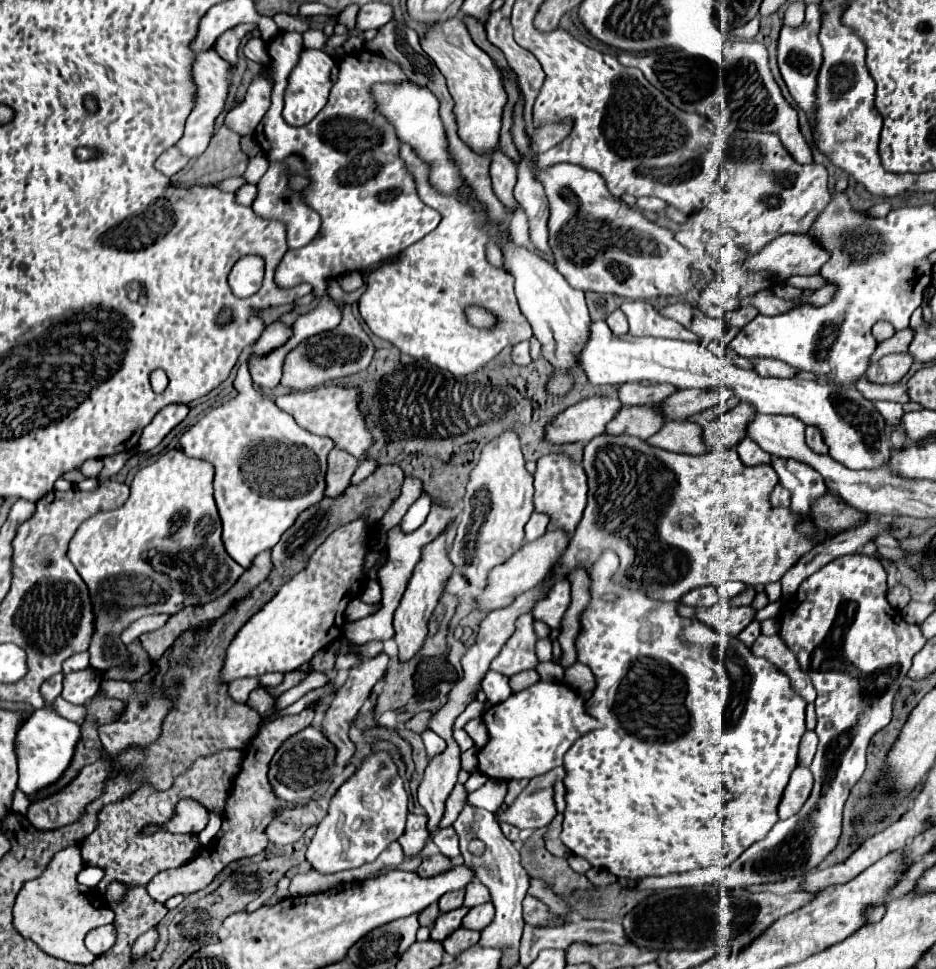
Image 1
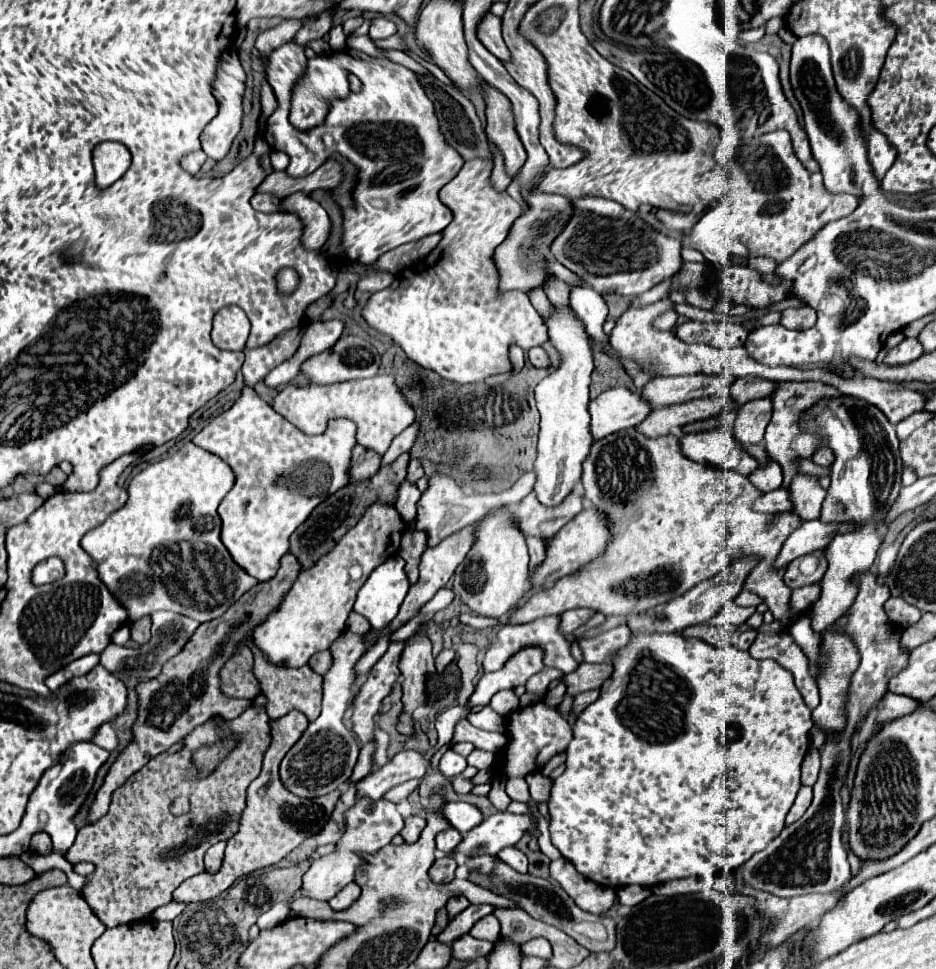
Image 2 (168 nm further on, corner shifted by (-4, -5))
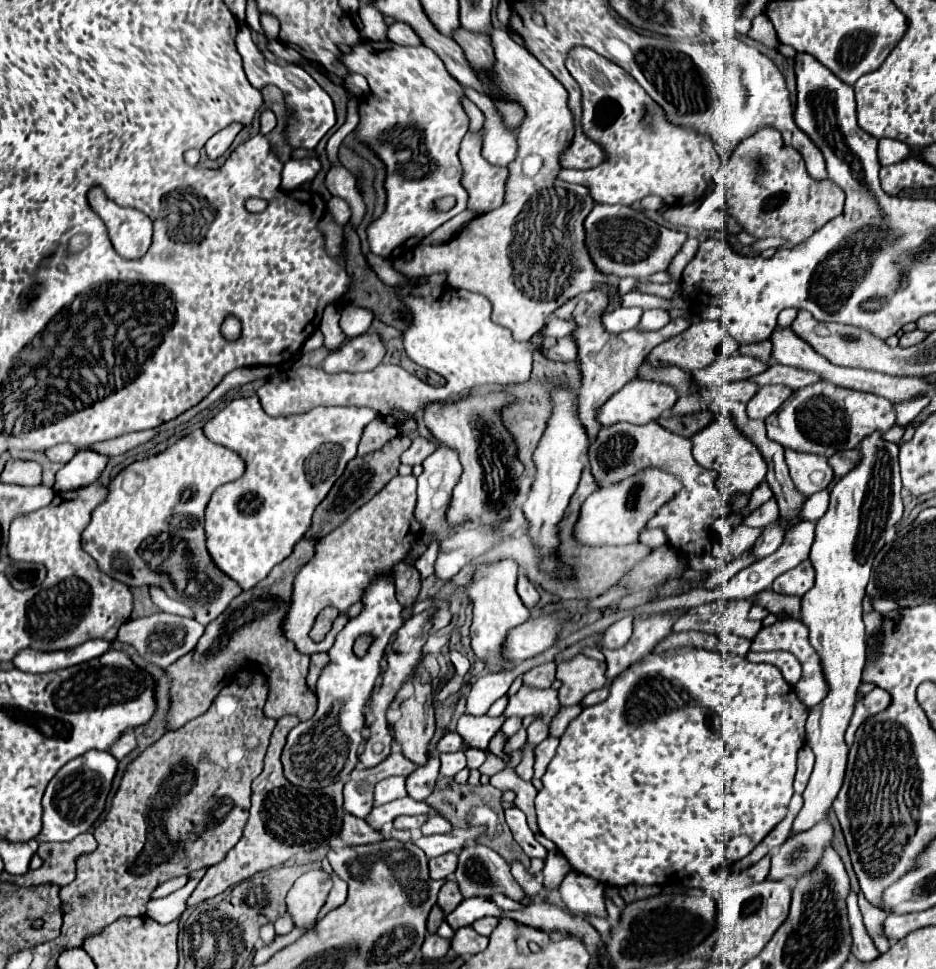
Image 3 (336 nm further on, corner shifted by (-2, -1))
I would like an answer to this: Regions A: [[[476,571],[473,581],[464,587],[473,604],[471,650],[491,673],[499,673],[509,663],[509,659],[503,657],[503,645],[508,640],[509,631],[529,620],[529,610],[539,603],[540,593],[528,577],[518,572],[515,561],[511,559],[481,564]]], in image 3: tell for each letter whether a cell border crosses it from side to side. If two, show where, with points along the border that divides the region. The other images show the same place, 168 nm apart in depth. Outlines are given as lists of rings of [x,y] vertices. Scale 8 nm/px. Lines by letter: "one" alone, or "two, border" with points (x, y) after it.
A: two, border (519, 573), (515, 583), (516, 594), (528, 610)

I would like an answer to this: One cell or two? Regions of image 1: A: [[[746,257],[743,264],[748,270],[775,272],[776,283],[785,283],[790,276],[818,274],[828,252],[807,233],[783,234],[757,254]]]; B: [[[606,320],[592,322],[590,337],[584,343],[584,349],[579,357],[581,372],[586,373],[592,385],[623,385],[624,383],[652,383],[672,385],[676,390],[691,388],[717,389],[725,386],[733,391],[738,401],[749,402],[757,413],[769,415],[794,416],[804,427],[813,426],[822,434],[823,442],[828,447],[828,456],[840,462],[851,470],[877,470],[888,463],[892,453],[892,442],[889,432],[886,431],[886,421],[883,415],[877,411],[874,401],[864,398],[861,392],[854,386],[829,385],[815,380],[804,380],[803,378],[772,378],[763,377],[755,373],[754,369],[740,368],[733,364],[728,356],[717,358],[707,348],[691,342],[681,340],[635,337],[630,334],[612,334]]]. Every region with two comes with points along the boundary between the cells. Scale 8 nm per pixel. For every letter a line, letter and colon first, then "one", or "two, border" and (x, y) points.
A: one
B: one

